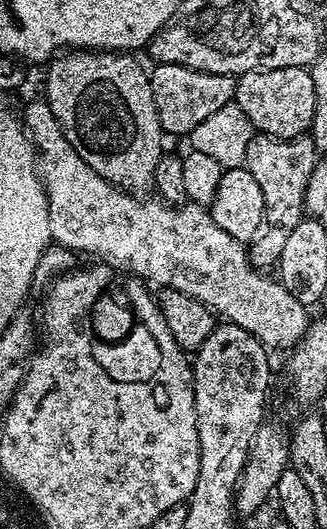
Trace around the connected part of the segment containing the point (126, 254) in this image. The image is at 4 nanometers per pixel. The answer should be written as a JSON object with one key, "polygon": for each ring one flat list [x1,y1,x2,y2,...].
{"polygon":[[43,99,32,100,25,106,22,111,22,123,24,131,28,133,37,153,38,153,38,171,40,173,40,181,44,184,46,190,46,198,48,199,48,209,50,210,50,230,52,231,52,238,55,243,60,244,63,248,71,248,77,254,89,252,92,256,97,256,97,261,103,262,105,265,111,266,113,264,116,268,121,268,124,272,132,272,133,277,147,282,154,286,157,284,157,289,163,290,166,288,173,288,176,292,186,294,190,298,194,298,198,302,202,302,209,308,221,321,229,324,237,324,242,330,246,330,250,334,254,334,254,338,258,338,264,344,264,347,269,350,275,348,284,348,283,350,291,350,296,347,302,337,306,334,308,325,310,323,309,309,302,302,298,302,298,298,294,298,294,294,290,294,290,290,286,290,280,285,279,279,270,277,263,271,252,267,252,261,249,253,246,251,245,245,241,241,230,238,230,234,226,234,226,230,222,230,222,226,218,226,218,222,214,222,211,211,207,207,196,203,185,203,185,208,171,208,168,204,163,204,160,200,140,200,144,198,137,198,135,195,121,192,110,182,106,182,106,178,102,178,98,174,94,174,94,170,90,170,90,166,86,166,86,162,82,162,82,158,78,158,78,150,74,150,74,146,70,146,70,142,66,138,64,129,54,118,54,114,50,110,50,106]]}

